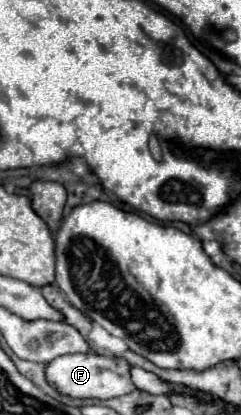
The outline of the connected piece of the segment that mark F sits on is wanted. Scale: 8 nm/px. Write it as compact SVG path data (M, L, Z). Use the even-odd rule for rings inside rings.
M88 351L84 355L68 355L68 357L56 357L46 367L46 377L56 389L64 395L78 397L78 399L110 399L120 397L126 393L136 391L132 379L130 379L130 363L120 357L104 357L94 351Z

